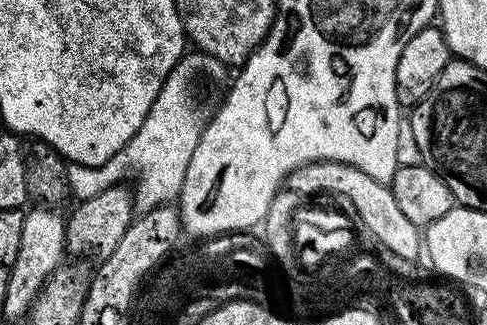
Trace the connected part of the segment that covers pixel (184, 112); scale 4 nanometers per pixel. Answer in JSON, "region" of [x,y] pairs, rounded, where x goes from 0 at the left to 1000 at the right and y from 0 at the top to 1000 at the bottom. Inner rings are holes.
{"region":[[[413,163],[376,166],[374,185],[345,225],[320,311],[312,311],[312,335],[304,335],[304,360],[296,360],[296,385],[279,397],[271,434],[246,471],[207,502],[201,514],[138,511],[146,591],[162,615],[205,594],[216,575],[232,575],[267,523],[283,535],[283,566],[273,566],[271,597],[275,634],[285,652],[306,649],[310,637],[329,637],[363,615],[374,582],[378,532],[386,532],[386,495],[394,495],[394,471],[402,471],[402,446],[415,418],[419,363],[407,332],[407,305],[398,295],[398,240],[405,231],[448,231],[460,218],[460,197],[433,169]]]}

